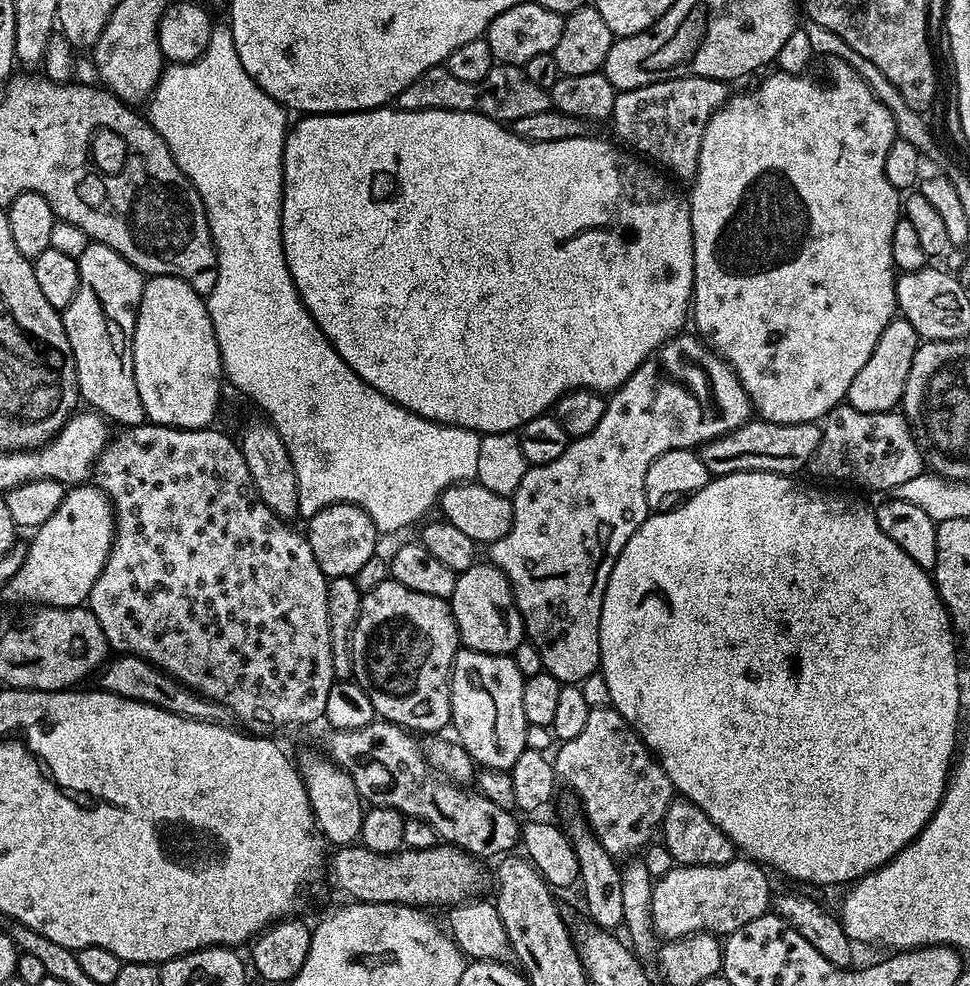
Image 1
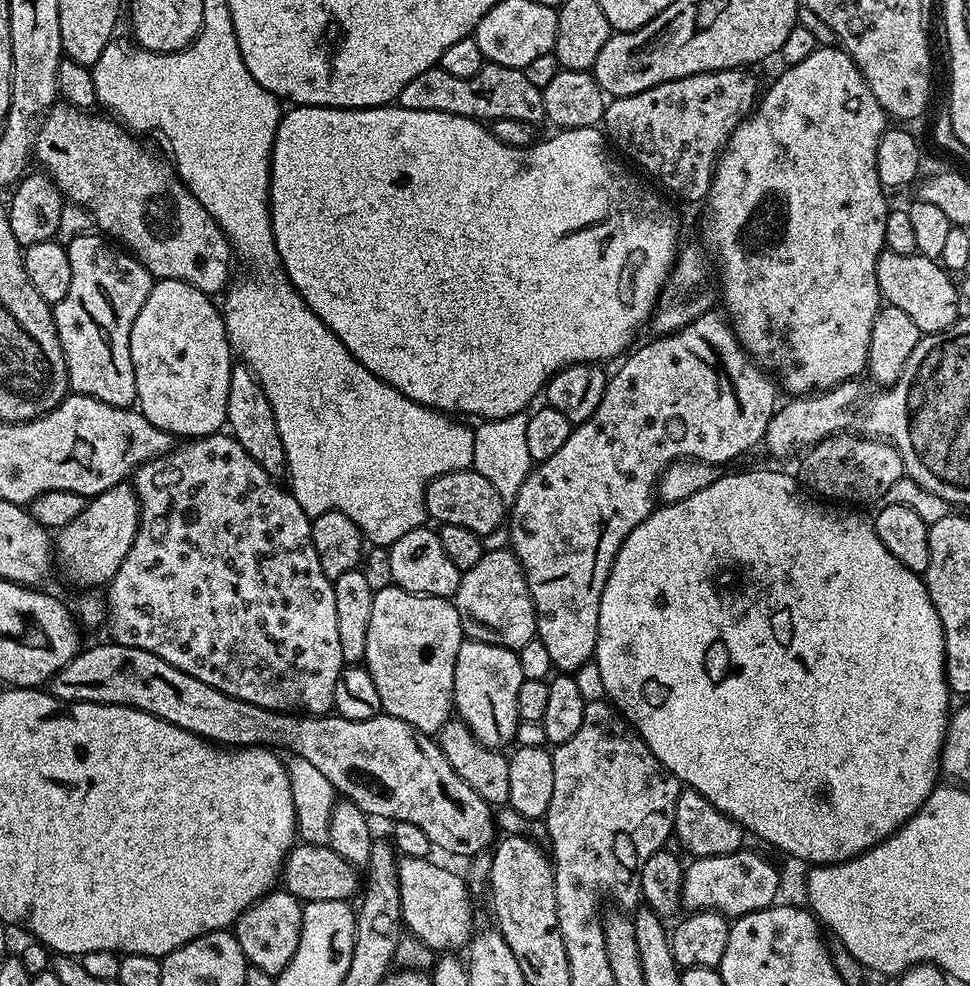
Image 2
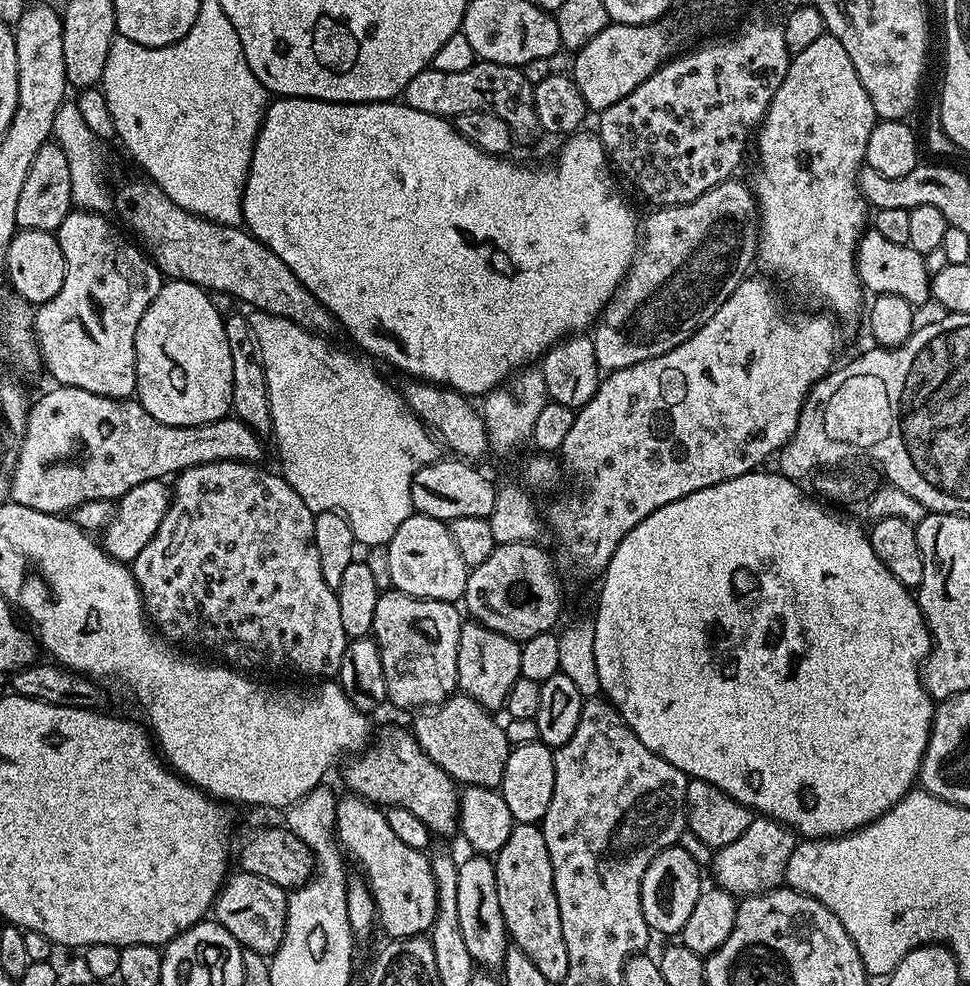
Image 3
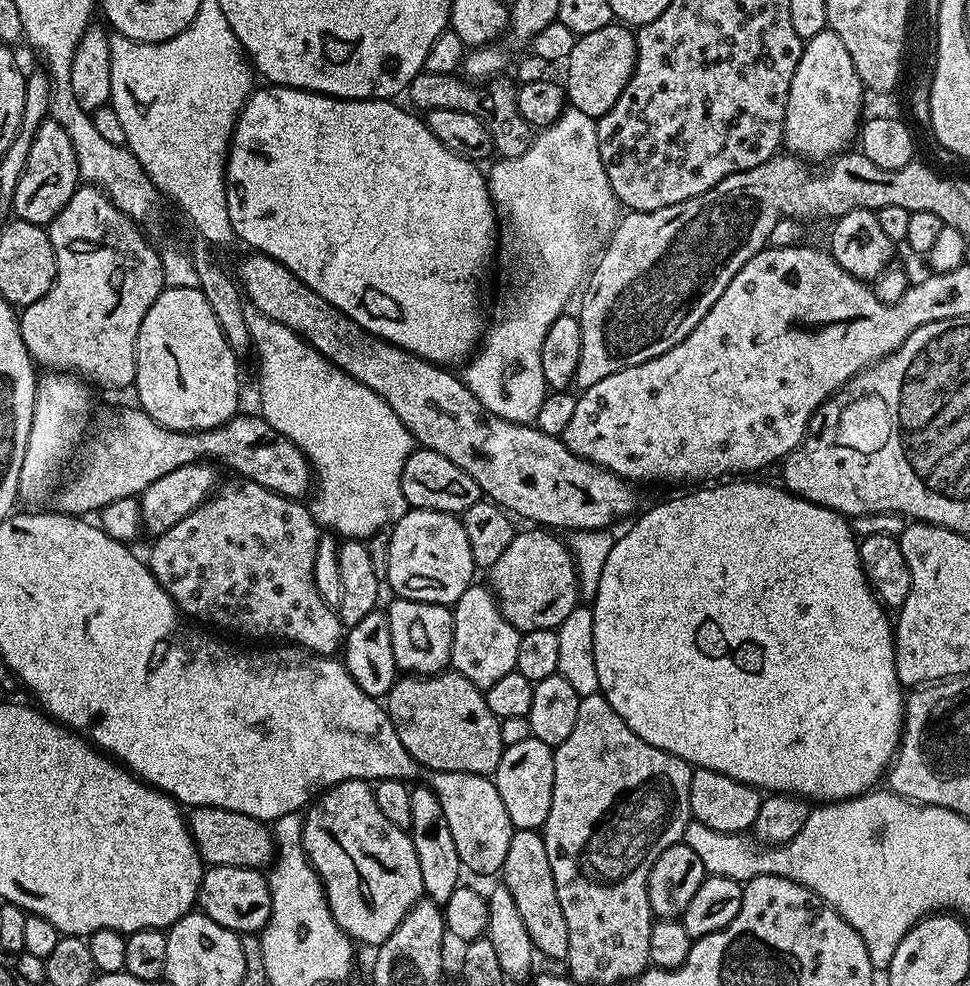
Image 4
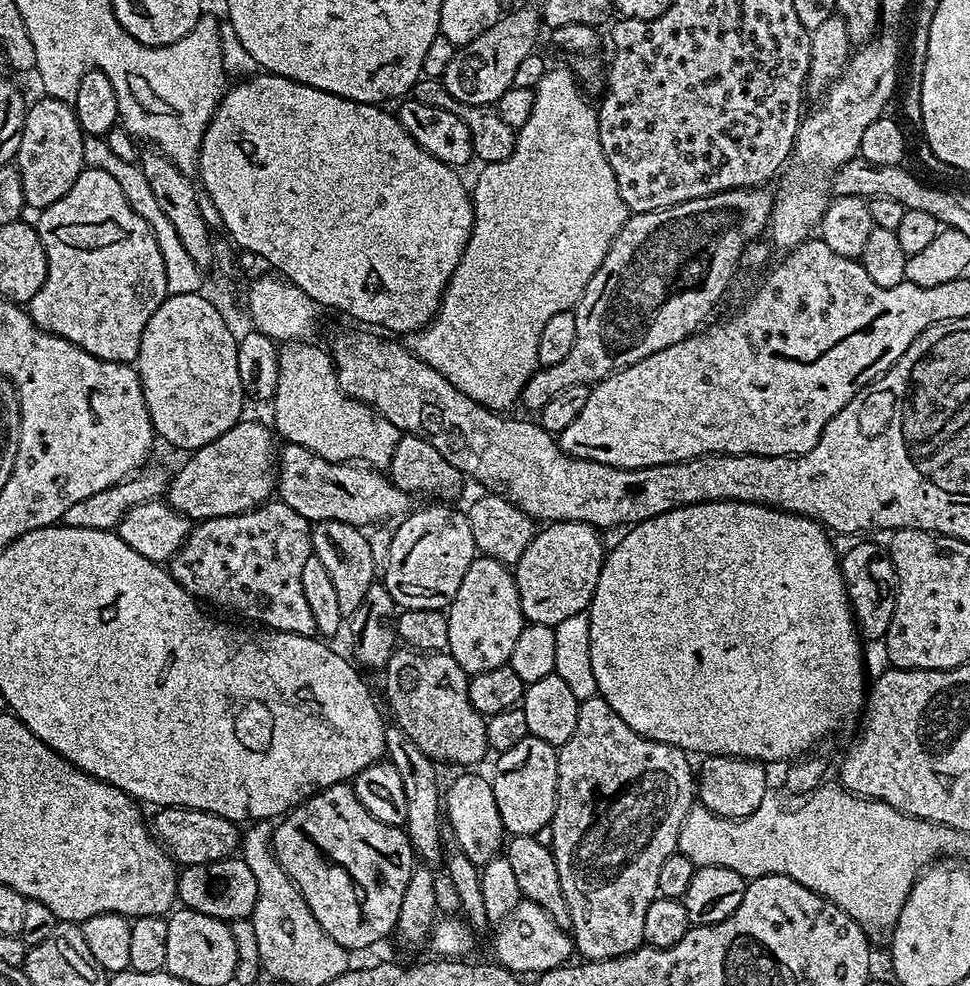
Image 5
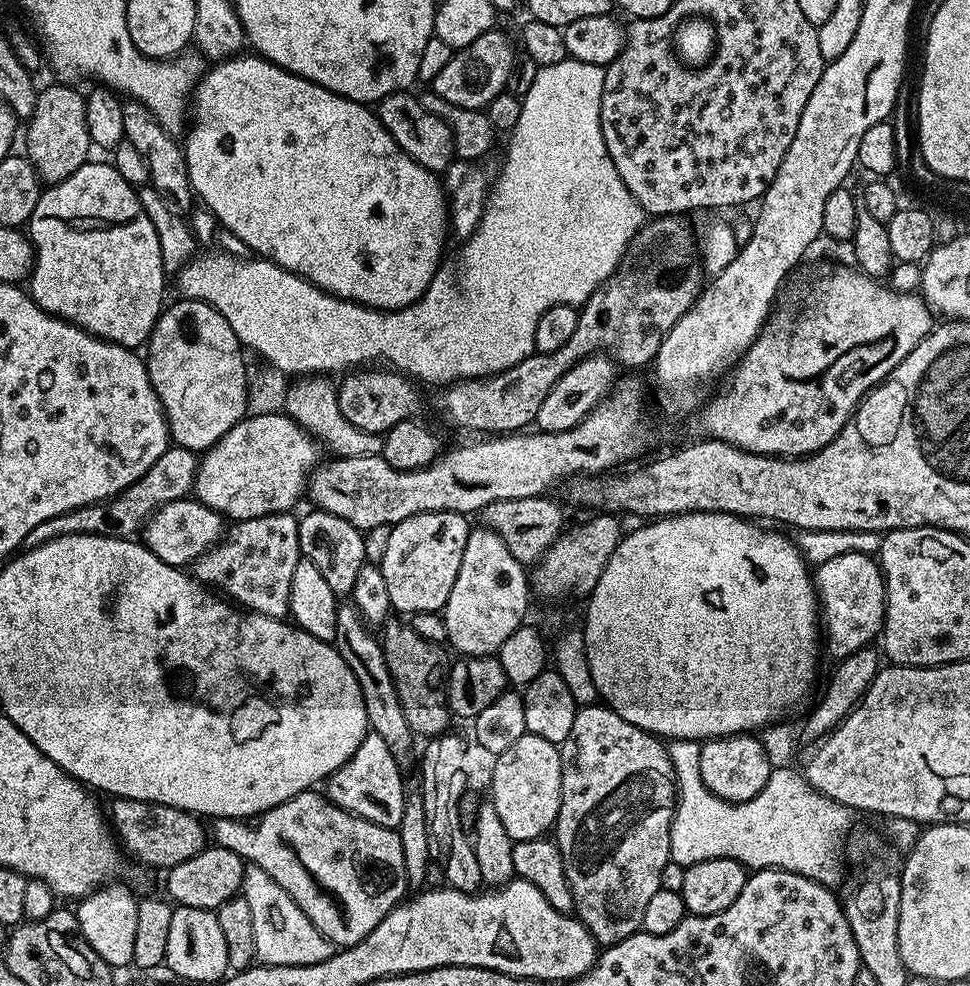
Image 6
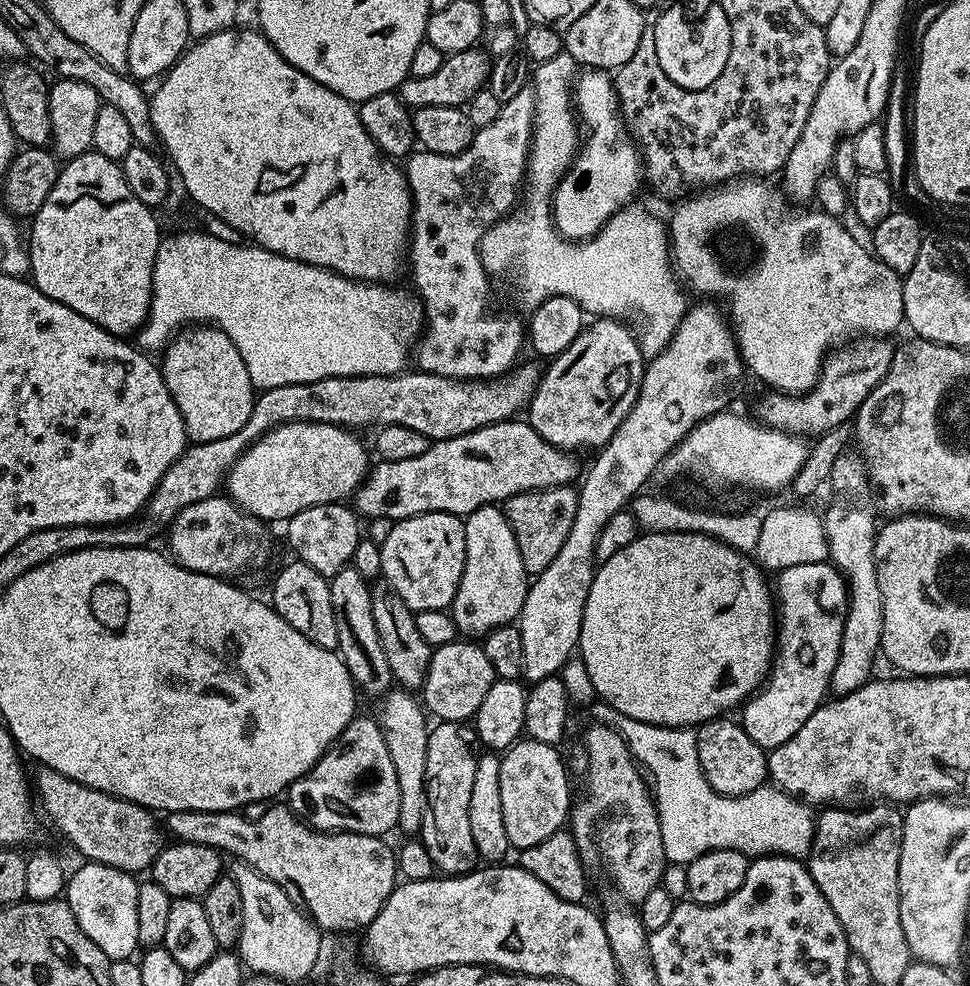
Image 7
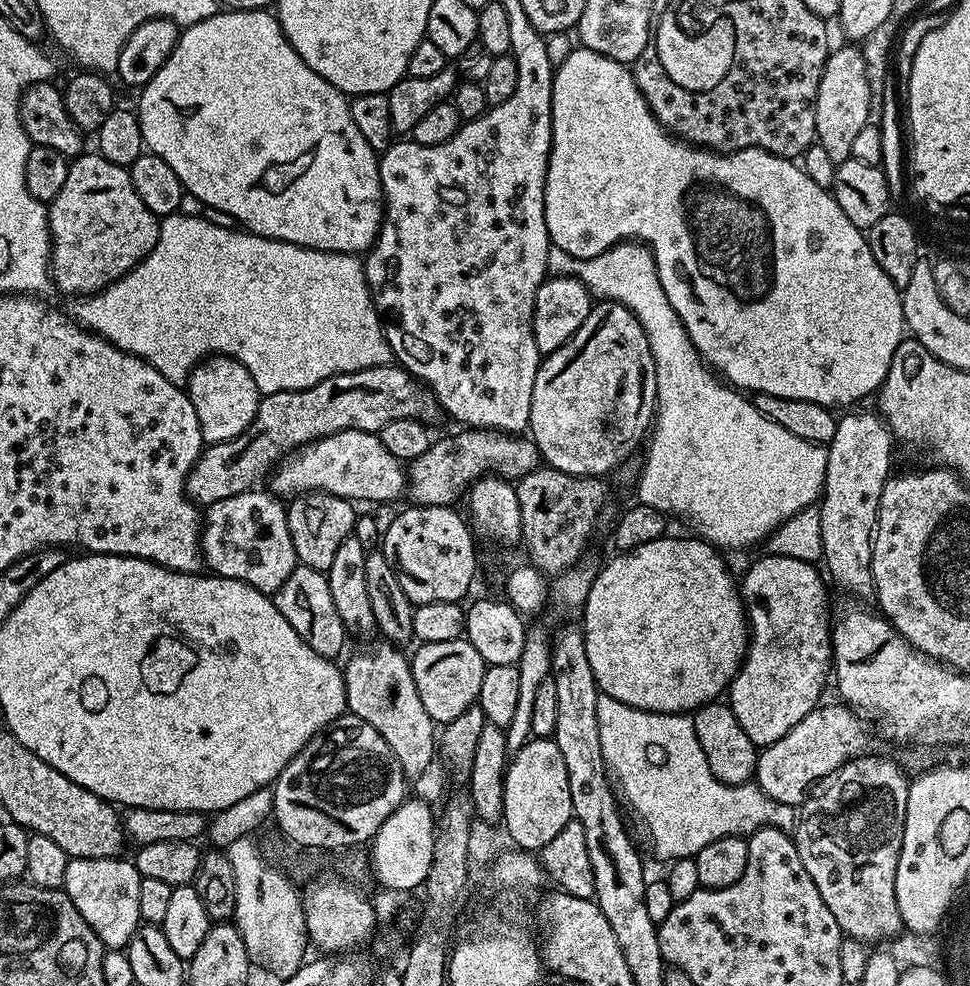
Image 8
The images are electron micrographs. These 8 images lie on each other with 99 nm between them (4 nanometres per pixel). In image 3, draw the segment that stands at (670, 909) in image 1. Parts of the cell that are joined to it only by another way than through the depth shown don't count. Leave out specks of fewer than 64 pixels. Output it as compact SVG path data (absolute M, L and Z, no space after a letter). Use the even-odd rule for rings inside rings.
M757 815L750 826L746 826L746 834L742 834L742 838L737 838L735 842L730 842L730 846L722 846L711 853L710 869L716 875L715 887L726 890L737 898L773 892L785 883L786 866L797 843L797 833L785 824Z

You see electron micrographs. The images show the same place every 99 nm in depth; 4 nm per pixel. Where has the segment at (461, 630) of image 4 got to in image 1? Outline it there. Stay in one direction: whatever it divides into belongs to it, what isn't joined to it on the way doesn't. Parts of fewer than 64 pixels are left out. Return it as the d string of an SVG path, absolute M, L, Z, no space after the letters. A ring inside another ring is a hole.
M461 647L452 663L452 723L456 728L455 739L472 755L473 761L481 769L509 771L514 762L518 762L518 754L526 747L526 730L529 722L522 711L522 686L525 676L518 670L515 659L511 655L482 654L478 650Z

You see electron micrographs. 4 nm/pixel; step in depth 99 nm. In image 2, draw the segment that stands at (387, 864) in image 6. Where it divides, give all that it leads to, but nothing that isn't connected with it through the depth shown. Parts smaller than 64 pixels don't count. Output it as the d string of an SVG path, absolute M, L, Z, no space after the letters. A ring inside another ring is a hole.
M403 857L399 861L400 874L400 919L403 927L410 931L411 939L418 940L436 954L444 954L449 950L460 950L471 941L474 935L472 928L472 896L468 893L468 884L456 872L435 864L435 859Z

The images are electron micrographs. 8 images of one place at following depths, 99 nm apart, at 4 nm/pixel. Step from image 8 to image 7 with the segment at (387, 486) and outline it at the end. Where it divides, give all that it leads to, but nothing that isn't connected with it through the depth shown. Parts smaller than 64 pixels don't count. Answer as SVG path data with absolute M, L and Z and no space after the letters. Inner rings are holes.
M295 420L271 428L234 462L227 474L227 495L235 500L236 505L243 508L247 515L259 516L265 522L287 522L294 514L310 506L347 501L370 471L368 452L364 449L363 442L352 432L355 431L338 424L315 424L309 420Z

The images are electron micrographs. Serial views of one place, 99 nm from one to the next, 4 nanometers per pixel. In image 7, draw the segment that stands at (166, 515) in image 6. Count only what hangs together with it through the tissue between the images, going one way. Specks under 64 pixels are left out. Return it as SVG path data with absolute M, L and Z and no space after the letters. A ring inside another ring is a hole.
M217 494L202 502L194 502L194 506L186 506L186 510L174 517L166 532L169 548L167 551L171 559L186 570L205 572L207 576L232 578L235 572L244 572L251 565L258 568L263 566L268 558L268 528L269 525L259 516L247 515L243 508L236 505L235 500L227 495Z

